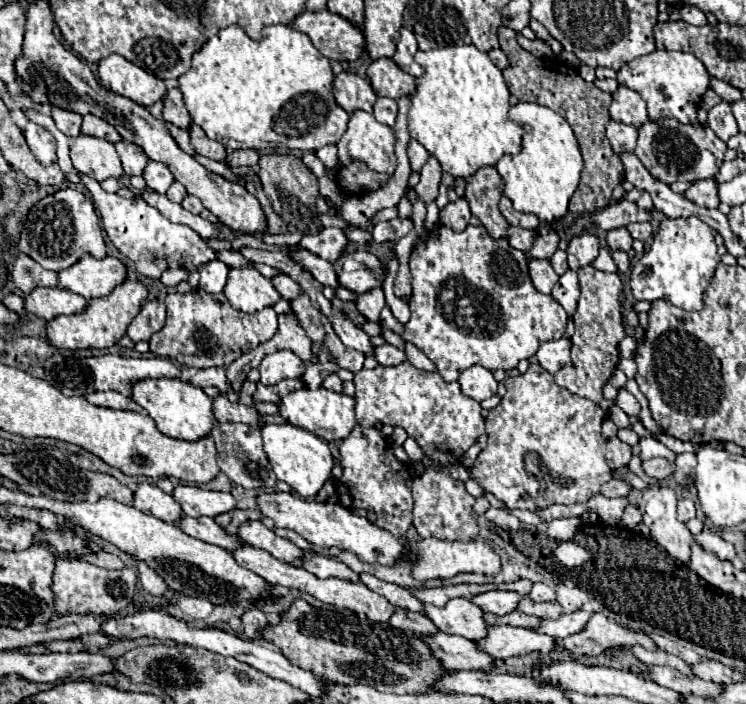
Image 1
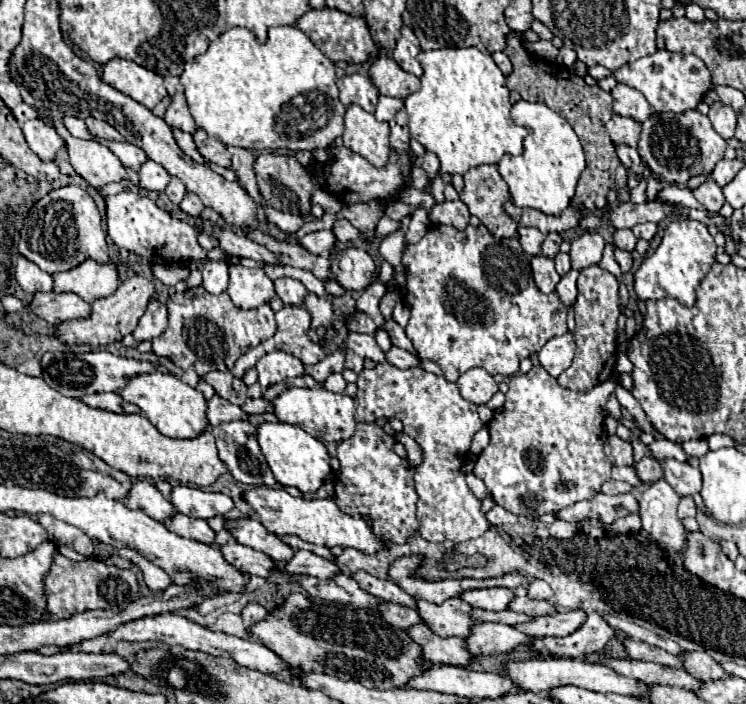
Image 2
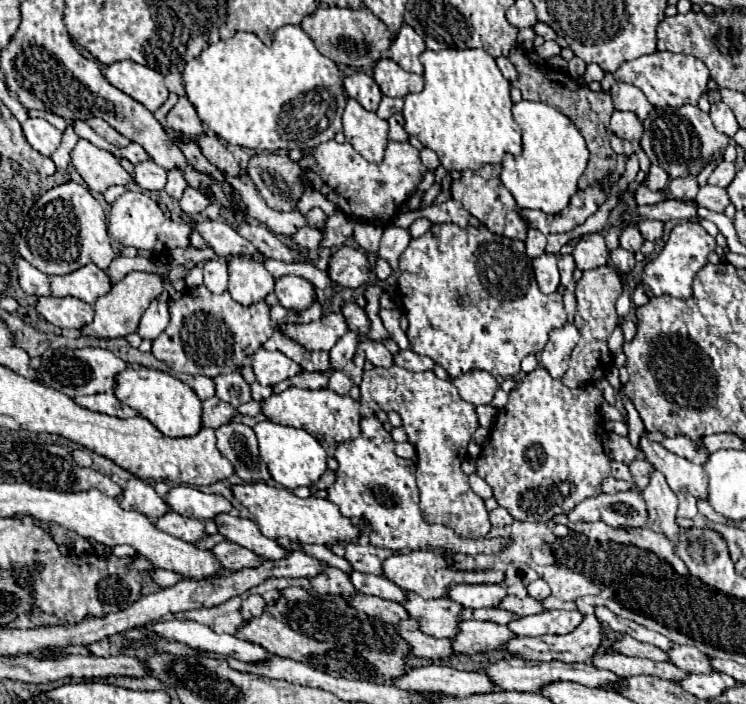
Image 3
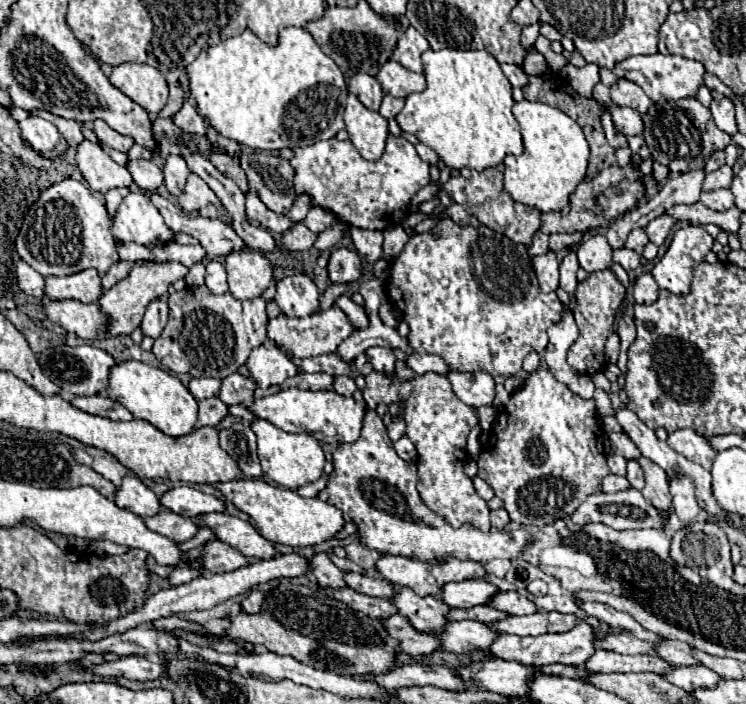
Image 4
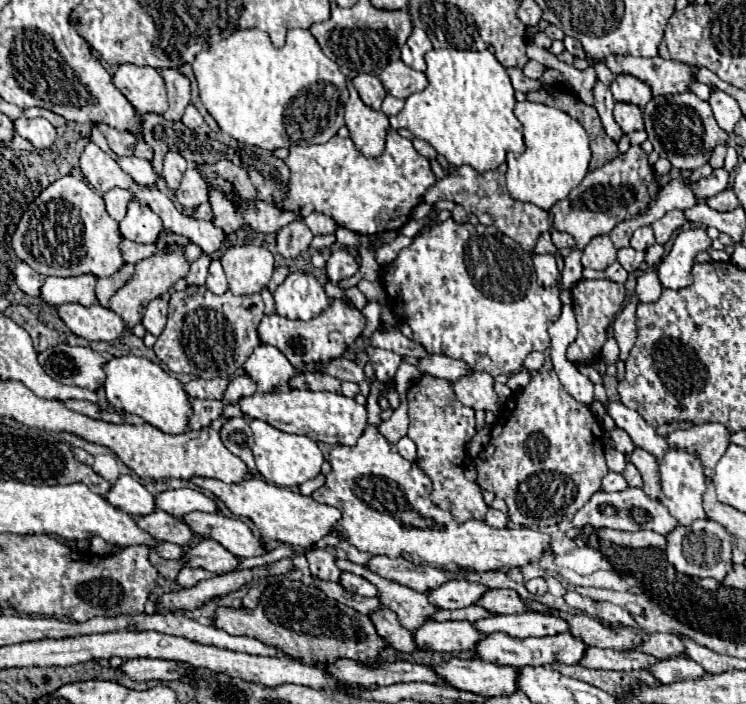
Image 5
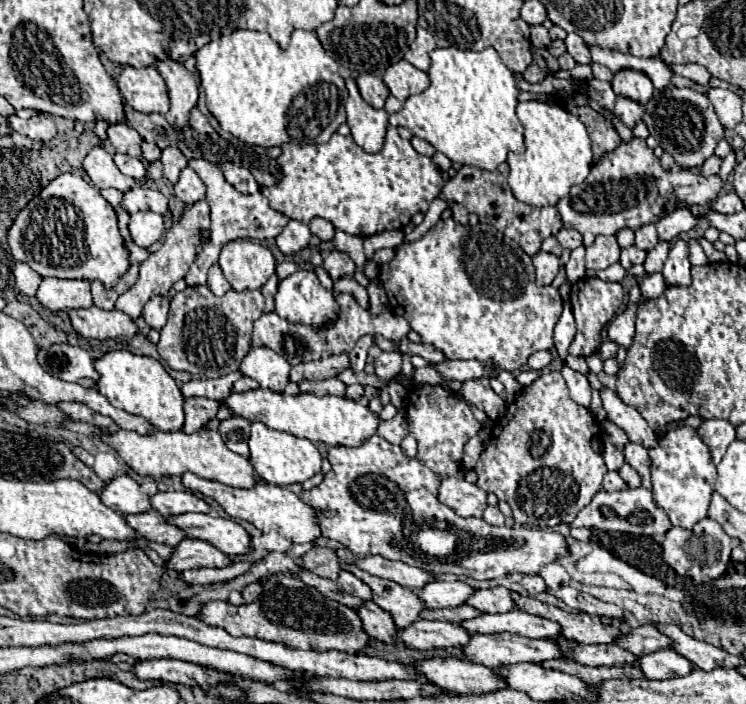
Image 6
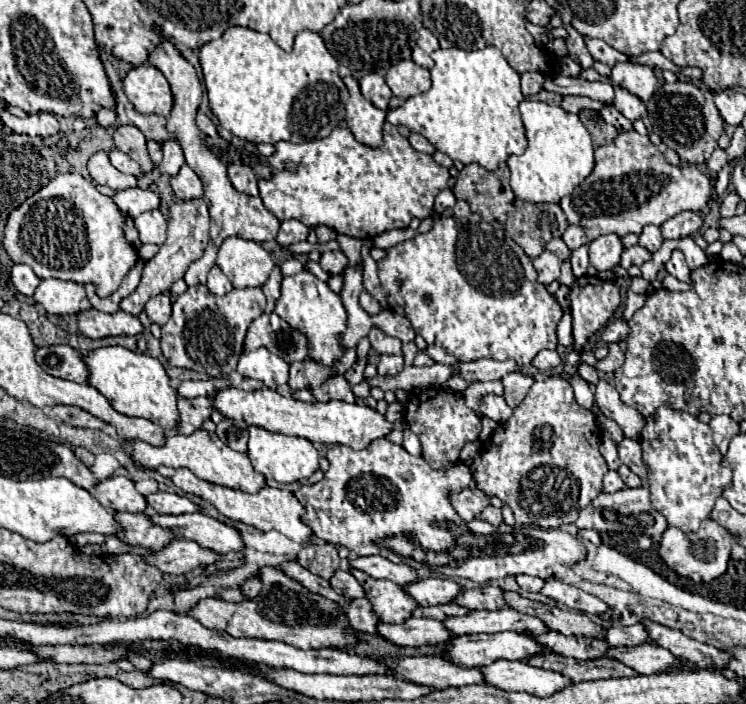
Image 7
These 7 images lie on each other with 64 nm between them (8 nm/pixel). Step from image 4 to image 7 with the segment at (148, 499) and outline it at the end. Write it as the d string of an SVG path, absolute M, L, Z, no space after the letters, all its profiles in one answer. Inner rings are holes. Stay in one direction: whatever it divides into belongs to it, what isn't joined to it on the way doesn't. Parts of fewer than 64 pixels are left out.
M110 476L106 480L100 480L90 492L104 508L112 512L144 512L148 506L146 498L126 476Z

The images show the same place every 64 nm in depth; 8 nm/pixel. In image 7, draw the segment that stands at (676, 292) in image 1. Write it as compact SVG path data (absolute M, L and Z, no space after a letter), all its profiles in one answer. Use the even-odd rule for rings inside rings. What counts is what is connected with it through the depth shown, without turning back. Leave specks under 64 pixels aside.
M680 250L672 252L672 258L666 262L666 270L668 270L668 274L676 276L682 282L690 282L690 270L688 270L688 264Z

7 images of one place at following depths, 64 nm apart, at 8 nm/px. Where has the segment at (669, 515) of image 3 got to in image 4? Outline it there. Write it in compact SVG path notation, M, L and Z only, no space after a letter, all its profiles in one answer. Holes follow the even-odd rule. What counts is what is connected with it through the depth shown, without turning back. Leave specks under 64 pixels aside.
M646 456L636 458L636 462L642 466L644 478L646 478L646 486L642 490L644 498L650 500L656 508L660 508L664 512L672 512L672 506L670 506L670 500L668 500L668 478L666 478L666 472L658 464L648 460Z

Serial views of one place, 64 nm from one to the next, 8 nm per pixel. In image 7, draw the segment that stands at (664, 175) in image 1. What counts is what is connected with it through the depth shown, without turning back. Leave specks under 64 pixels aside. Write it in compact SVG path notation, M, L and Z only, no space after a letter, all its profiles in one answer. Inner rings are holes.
M676 80L672 84L664 84L650 100L648 100L648 118L656 134L660 134L662 142L680 154L682 162L702 164L708 162L712 150L718 146L718 138L724 132L724 120L714 104L712 94L702 90L690 80Z

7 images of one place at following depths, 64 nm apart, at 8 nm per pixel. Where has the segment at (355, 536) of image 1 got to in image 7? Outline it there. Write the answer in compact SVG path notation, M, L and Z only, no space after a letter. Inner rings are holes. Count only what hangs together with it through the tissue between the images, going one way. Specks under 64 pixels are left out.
M160 466L160 468L156 468L156 472L160 476L164 476L164 478L168 478L168 480L172 480L174 486L180 488L180 490L184 490L186 494L194 494L194 496L210 502L220 514L224 514L230 520L244 522L244 524L254 526L254 528L258 528L262 532L278 530L280 534L288 536L290 540L294 540L298 544L306 544L310 540L310 536L312 536L312 530L306 524L302 524L302 514L304 514L302 504L288 490L264 486L256 494L246 494L246 492L240 492L240 490L230 490L230 488L224 488L224 486L216 486L212 482L200 480L190 470L184 470L184 468L166 468L166 466Z

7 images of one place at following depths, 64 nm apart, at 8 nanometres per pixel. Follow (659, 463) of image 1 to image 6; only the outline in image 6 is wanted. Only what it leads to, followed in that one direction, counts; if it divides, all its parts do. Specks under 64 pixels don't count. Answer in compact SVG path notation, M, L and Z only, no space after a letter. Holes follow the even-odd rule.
M622 464L622 468L620 468L618 472L620 472L622 480L624 480L630 488L638 488L638 486L640 486L640 476L638 476L638 472L636 472L634 468L630 468L628 464Z

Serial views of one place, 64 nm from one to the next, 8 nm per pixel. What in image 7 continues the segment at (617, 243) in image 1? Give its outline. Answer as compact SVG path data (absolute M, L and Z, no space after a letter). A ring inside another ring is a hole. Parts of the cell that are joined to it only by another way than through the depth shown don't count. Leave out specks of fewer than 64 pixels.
M646 226L640 234L640 246L644 246L650 252L656 252L662 246L664 238L660 232L660 226Z

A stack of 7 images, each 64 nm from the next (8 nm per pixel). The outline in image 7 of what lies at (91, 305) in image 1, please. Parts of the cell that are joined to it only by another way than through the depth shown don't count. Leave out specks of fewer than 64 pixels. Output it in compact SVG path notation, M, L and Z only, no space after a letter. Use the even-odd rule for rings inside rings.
M194 198L194 200L182 200L182 202L176 202L168 208L168 238L166 242L160 246L160 252L146 262L144 266L144 274L142 274L142 280L140 280L140 286L120 302L120 308L124 312L130 312L134 316L138 316L144 308L144 304L154 296L154 294L160 294L160 292L166 292L176 280L180 280L188 266L192 262L196 262L206 246L208 246L208 228L210 228L210 218L208 218L208 208L204 204L202 198Z

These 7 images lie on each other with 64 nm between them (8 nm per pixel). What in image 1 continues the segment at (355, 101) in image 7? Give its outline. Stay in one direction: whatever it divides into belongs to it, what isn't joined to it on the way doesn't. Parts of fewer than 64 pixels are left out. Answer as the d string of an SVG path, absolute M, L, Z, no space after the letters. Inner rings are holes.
M356 110L350 114L348 130L338 142L338 164L350 158L362 160L376 172L392 174L396 168L394 158L394 132L390 126L374 120L372 114Z

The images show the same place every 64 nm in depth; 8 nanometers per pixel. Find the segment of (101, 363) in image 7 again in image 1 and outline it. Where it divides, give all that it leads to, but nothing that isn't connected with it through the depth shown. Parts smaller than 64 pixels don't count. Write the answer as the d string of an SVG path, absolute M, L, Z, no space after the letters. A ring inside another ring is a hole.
M146 378L138 380L132 390L130 398L140 404L148 416L156 422L158 430L170 438L180 440L200 440L210 434L216 420L212 420L212 400L204 394L202 388L186 384L178 378Z

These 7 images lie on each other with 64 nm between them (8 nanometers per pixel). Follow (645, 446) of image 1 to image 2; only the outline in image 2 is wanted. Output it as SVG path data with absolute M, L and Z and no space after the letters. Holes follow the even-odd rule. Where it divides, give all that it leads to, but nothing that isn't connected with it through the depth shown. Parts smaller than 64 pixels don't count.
M666 438L650 444L648 450L652 452L652 456L672 456L676 460L688 460L690 458L678 442L672 442L672 440L666 440Z

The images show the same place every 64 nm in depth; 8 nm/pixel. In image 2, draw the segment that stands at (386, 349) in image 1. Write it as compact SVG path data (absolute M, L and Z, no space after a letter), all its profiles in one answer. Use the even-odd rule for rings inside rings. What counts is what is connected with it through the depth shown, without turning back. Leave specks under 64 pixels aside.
M392 346L388 352L388 364L396 366L396 368L420 368L420 358L410 354L408 350L400 350L396 346Z

